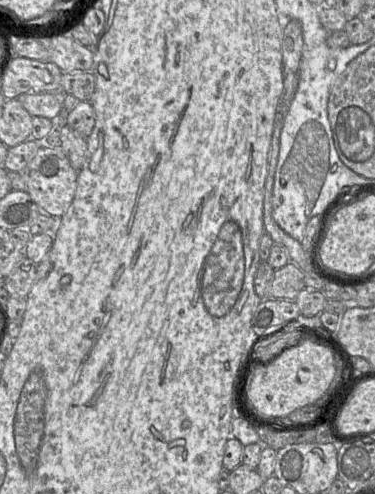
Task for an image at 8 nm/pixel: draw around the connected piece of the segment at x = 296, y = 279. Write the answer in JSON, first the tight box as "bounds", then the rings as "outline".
{"bounds":[269,263,305,300],"outline":[[[294,263],[275,269],[269,286],[269,298],[295,300],[305,288],[305,273]]]}

